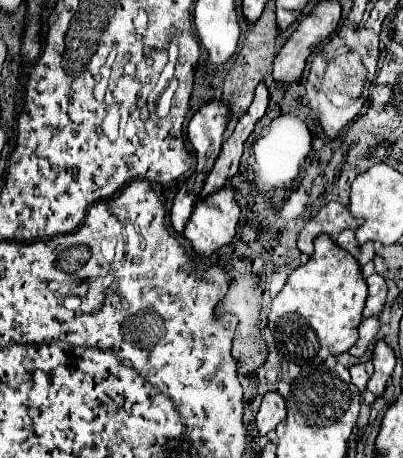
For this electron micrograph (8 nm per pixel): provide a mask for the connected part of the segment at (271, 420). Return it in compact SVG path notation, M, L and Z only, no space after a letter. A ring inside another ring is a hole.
M267 393L263 397L261 409L259 409L257 417L255 417L259 433L267 435L281 421L285 421L285 401L283 401L283 397L279 393Z

